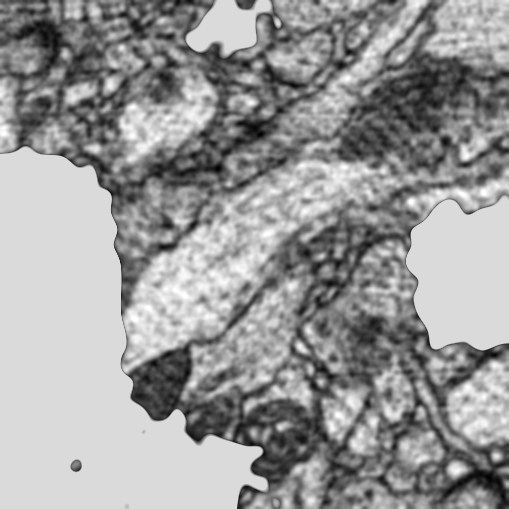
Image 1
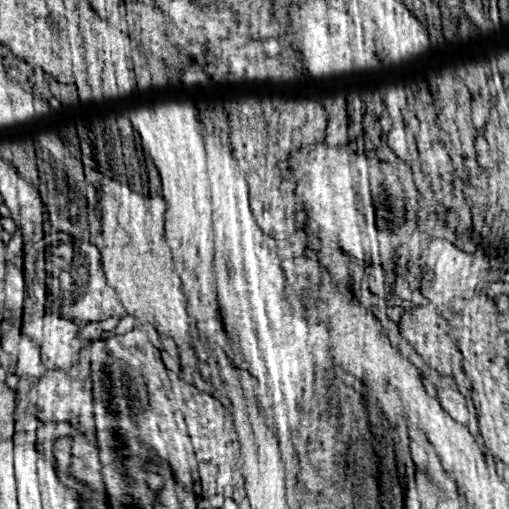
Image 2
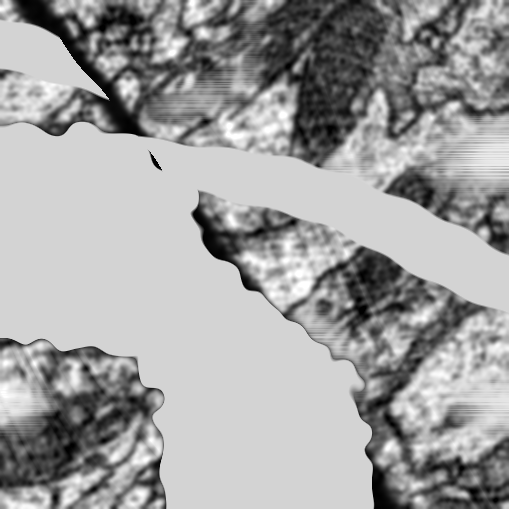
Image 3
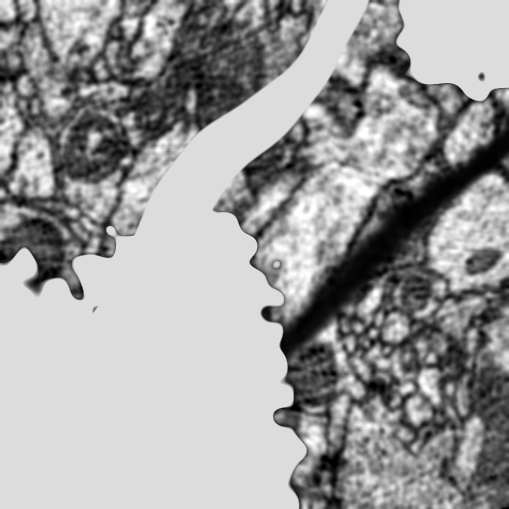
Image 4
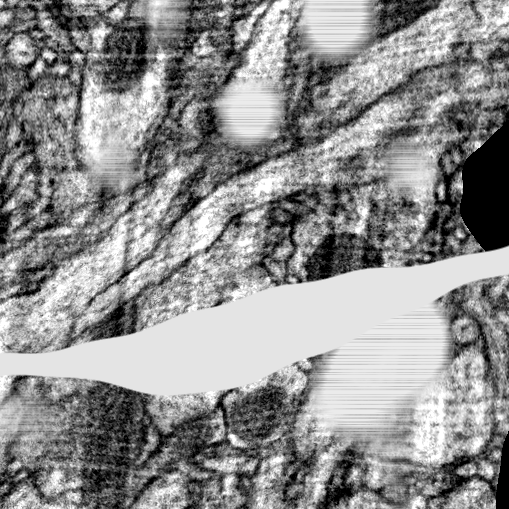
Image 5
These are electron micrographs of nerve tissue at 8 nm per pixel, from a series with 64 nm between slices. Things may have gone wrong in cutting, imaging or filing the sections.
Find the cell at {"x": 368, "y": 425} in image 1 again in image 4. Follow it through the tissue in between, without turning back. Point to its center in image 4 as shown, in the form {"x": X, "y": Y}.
{"x": 10, "y": 123}

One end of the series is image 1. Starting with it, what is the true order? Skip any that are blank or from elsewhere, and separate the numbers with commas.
1, 2, 3, 4, 5

